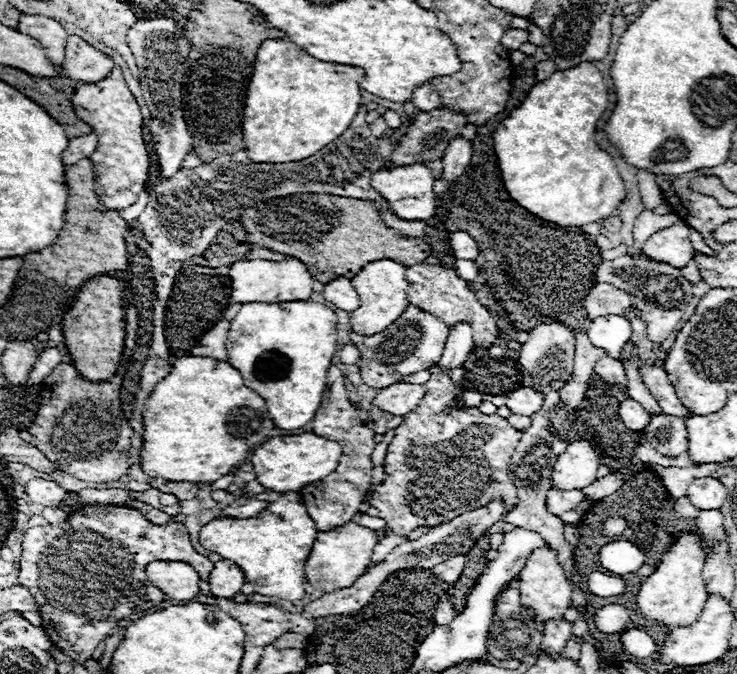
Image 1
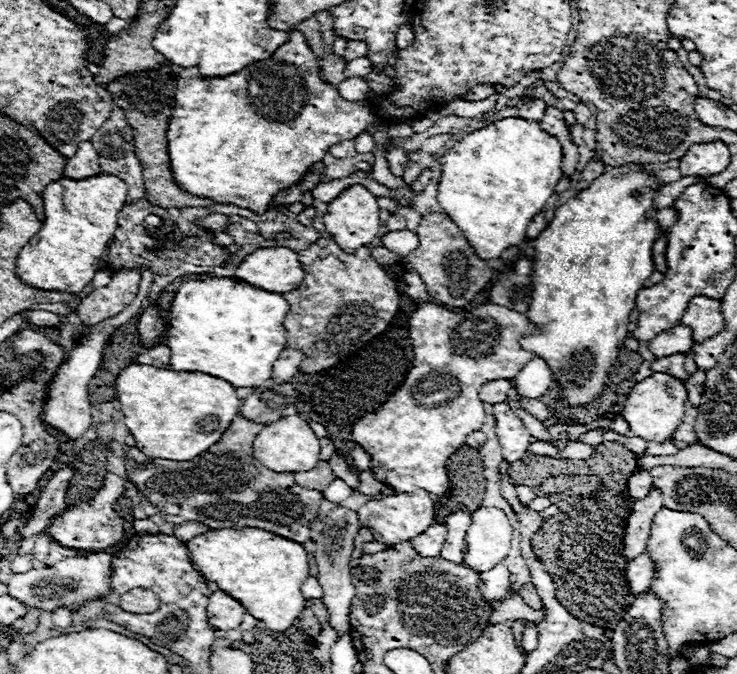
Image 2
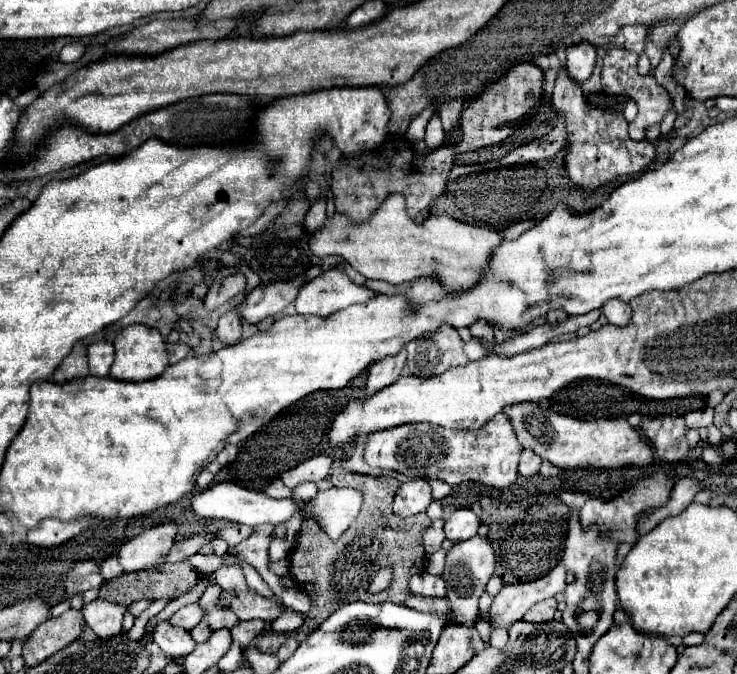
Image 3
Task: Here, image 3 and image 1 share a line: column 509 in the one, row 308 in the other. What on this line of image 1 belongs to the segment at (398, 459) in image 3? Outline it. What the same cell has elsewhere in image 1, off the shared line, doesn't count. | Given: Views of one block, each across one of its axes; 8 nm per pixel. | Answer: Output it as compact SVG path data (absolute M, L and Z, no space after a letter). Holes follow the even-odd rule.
M418 264L406 268L406 280L410 282L408 290L408 300L416 308L424 308L424 312L430 312L438 316L446 326L454 326L460 322L468 322L474 332L474 346L480 348L490 348L498 340L498 326L494 316L486 310L486 306L476 298L476 294L470 290L468 282L462 280L454 268L444 268L444 266L430 266L430 264Z

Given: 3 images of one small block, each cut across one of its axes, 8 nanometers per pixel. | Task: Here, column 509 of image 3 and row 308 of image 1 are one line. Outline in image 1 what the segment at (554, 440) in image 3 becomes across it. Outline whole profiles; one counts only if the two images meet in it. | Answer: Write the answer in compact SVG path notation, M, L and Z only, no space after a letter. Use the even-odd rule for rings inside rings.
M408 306L404 314L394 324L390 324L390 328L378 332L376 336L360 336L354 330L350 330L350 340L358 346L362 354L362 380L370 388L388 388L396 382L402 382L402 378L410 374L436 366L444 352L448 334L450 328L436 316L426 314L420 308Z

